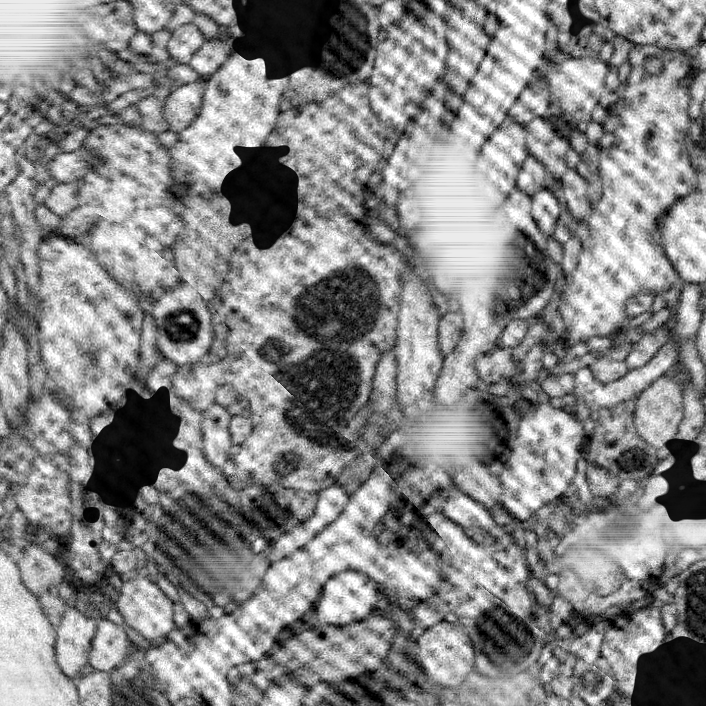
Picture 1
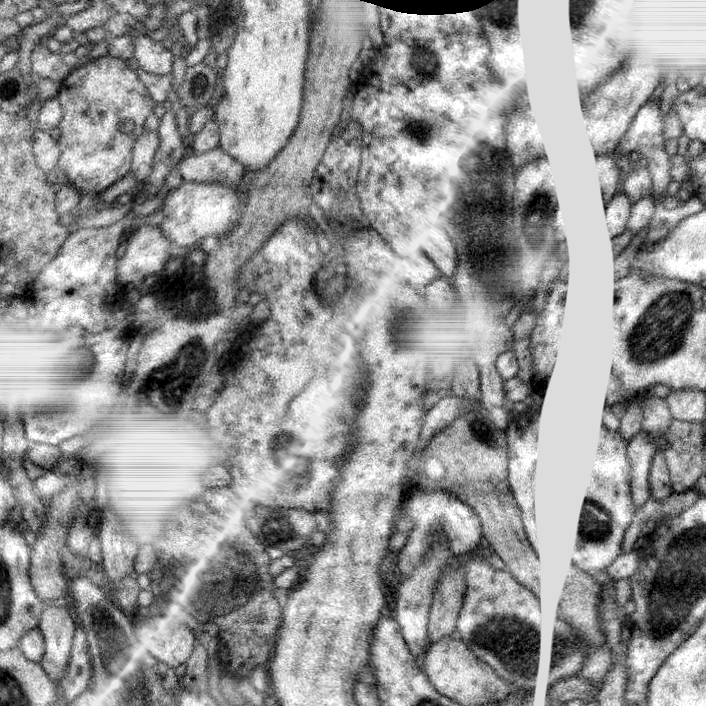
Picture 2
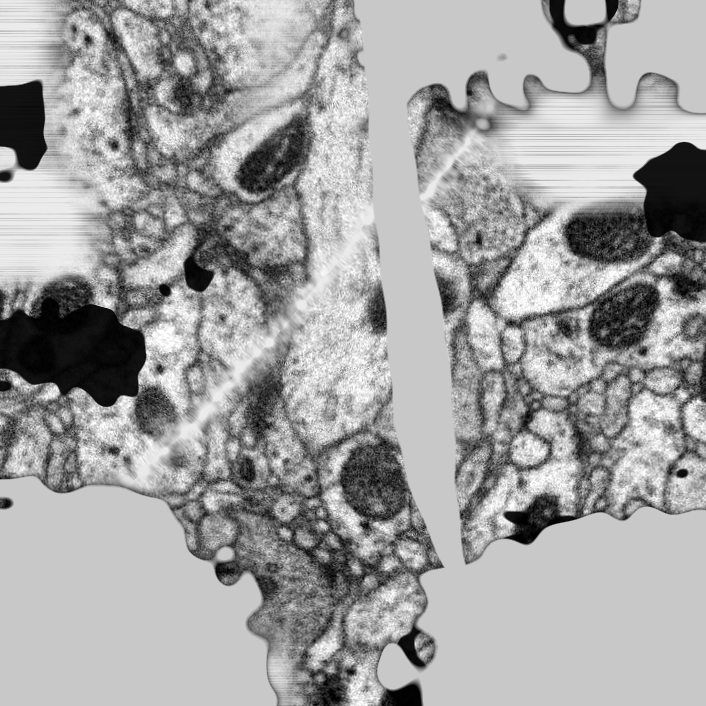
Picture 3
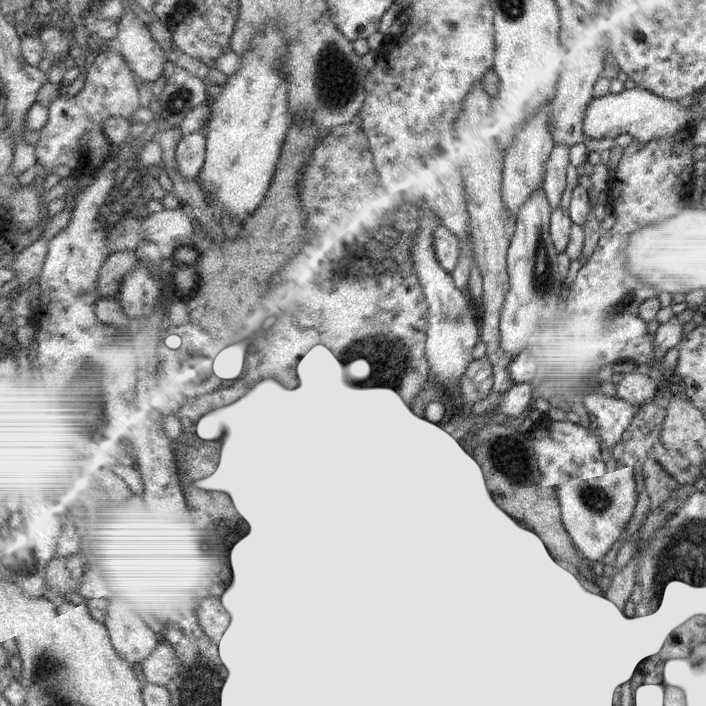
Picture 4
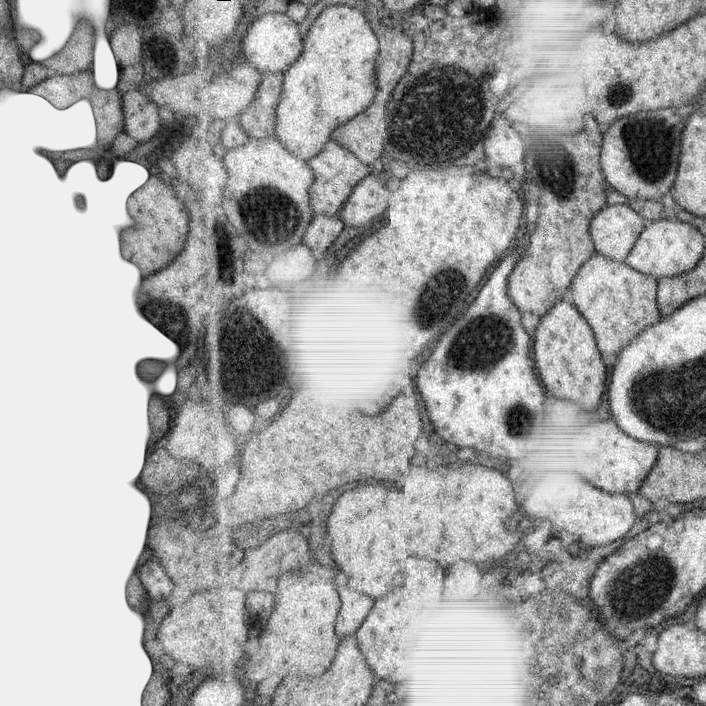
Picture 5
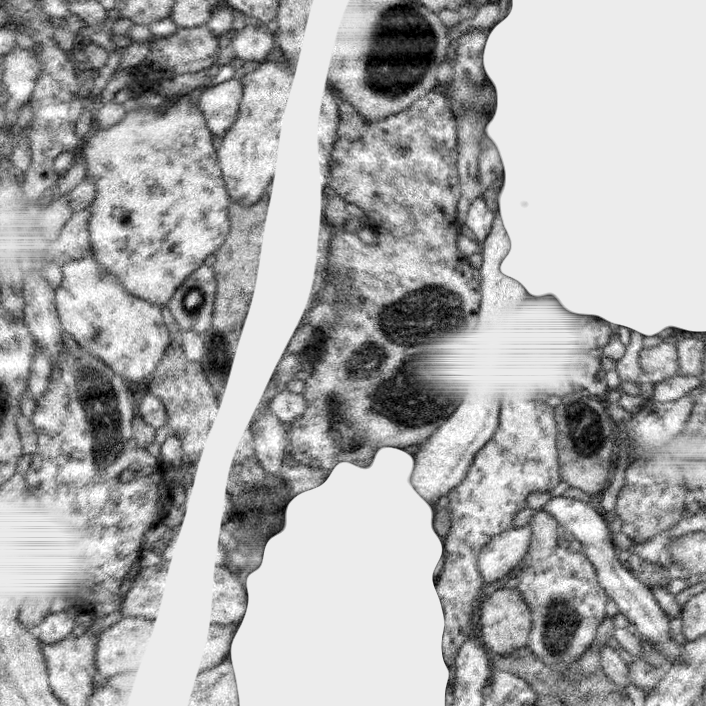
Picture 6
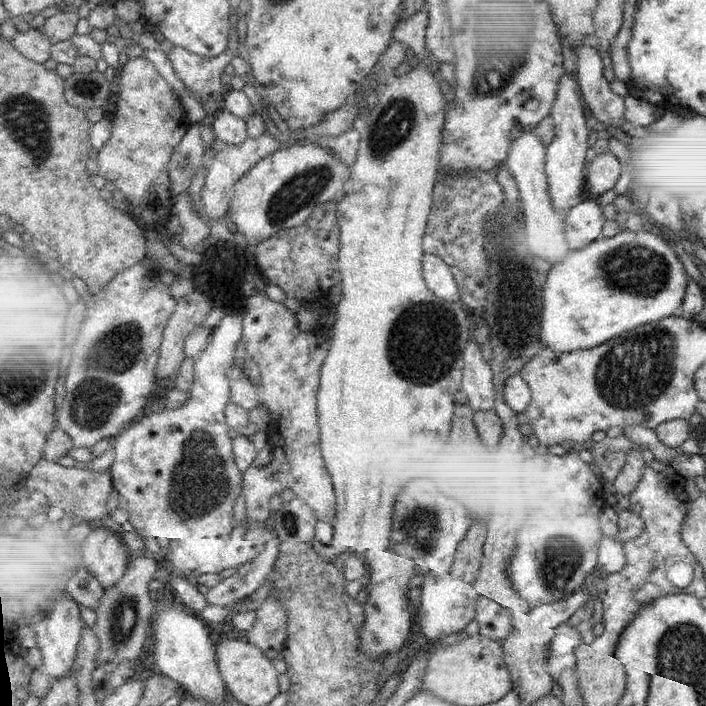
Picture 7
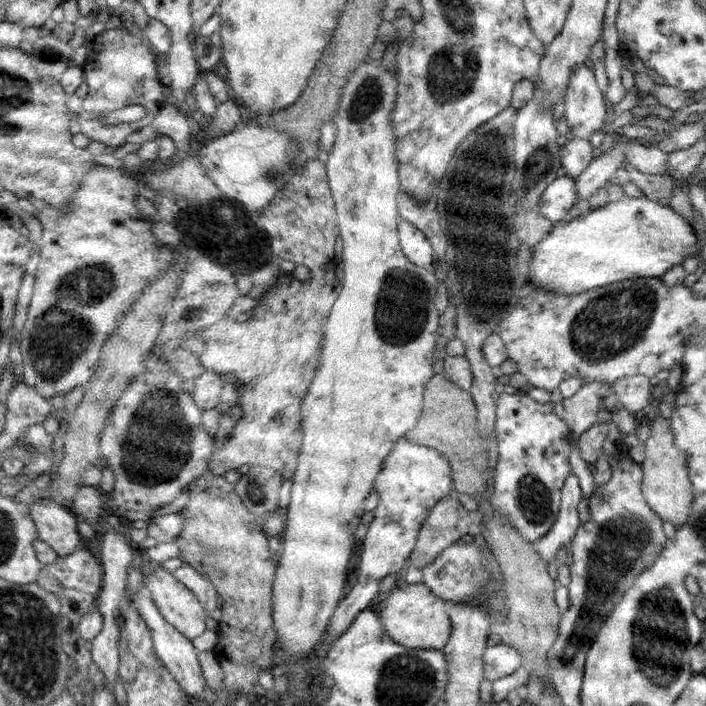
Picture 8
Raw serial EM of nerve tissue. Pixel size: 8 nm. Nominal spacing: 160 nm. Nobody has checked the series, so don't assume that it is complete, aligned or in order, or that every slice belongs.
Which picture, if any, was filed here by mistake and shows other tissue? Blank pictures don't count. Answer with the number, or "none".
5

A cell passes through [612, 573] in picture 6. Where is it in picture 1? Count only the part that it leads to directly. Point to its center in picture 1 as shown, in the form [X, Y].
[467, 512]

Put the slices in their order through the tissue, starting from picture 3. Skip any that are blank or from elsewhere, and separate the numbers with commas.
3, 7, 8, 2, 4, 1, 6

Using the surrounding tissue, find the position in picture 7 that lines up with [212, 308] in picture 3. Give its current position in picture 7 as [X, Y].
[255, 338]

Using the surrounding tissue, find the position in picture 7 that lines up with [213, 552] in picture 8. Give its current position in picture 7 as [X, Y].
[282, 607]

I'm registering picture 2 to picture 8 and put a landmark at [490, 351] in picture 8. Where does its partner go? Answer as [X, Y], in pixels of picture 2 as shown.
[498, 370]

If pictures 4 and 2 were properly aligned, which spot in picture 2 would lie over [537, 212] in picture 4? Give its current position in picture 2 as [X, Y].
[530, 215]

